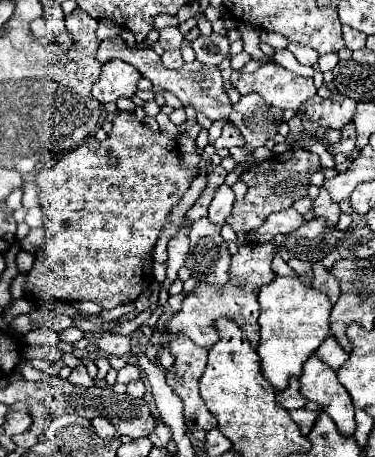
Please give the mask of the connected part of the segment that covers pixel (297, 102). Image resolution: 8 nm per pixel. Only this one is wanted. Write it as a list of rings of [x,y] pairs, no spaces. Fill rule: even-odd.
[[[267,62],[251,74],[241,74],[235,88],[241,96],[255,92],[269,106],[277,106],[281,110],[297,110],[317,94],[313,78],[297,76],[275,62]]]

